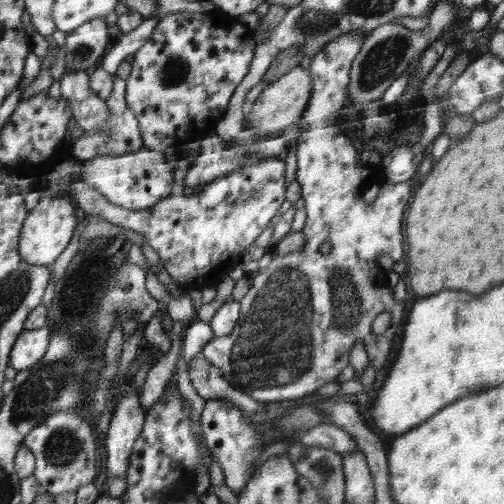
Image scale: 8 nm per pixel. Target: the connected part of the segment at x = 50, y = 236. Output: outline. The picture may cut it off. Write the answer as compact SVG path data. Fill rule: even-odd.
M49 188L40 192L38 204L30 211L22 225L18 252L21 259L28 264L50 266L70 243L76 228L76 214L72 204L66 198L57 198Z

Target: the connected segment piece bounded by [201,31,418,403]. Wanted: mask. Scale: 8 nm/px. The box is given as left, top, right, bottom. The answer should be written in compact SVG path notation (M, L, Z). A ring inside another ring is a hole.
M352 31L348 35L342 35L336 40L329 42L326 45L324 50L321 50L320 53L317 54L316 57L309 63L309 66L312 68L310 73L312 73L312 83L313 83L313 98L310 101L309 107L306 112L302 113L301 121L299 122L300 135L297 138L297 171L295 178L300 183L302 188L302 201L301 205L306 209L306 220L305 227L303 228L304 235L306 236L306 243L304 243L304 248L301 251L296 251L290 254L278 255L273 254L270 259L270 264L268 267L259 269L255 274L253 274L249 281L251 286L249 291L239 300L241 304L239 310L239 319L236 321L234 328L230 333L221 337L213 337L210 342L207 342L202 349L202 354L207 358L207 361L214 366L217 366L222 370L222 376L228 380L230 384L232 384L237 389L240 389L244 394L251 396L254 400L260 402L270 402L270 400L286 400L286 398L302 398L302 396L306 396L306 394L310 394L310 392L314 392L314 390L318 390L320 386L324 386L324 384L328 384L328 382L332 382L332 380L338 379L338 374L348 366L348 356L350 356L350 350L352 350L352 344L356 344L358 340L362 344L364 344L366 348L366 352L368 354L369 362L375 368L375 372L378 370L382 370L384 366L386 366L386 360L390 358L390 352L392 352L392 344L394 344L394 338L396 338L396 334L398 334L398 328L402 326L402 318L404 318L404 308L406 308L406 304L398 304L396 300L394 300L394 294L392 294L392 290L388 288L388 276L384 274L384 280L382 280L382 267L378 264L378 258L380 258L380 254L386 254L386 256L390 256L392 260L400 260L402 256L404 256L404 246L402 246L402 242L404 242L404 234L402 234L402 222L404 222L404 212L406 212L406 206L408 206L408 200L410 200L410 182L412 182L412 188L414 188L414 184L418 182L418 174L416 176L412 176L406 180L406 182L401 182L398 184L391 183L388 179L385 179L383 175L376 174L373 172L373 169L367 167L367 163L363 156L353 145L352 139L345 133L344 129L340 127L337 123L338 116L340 116L340 112L344 110L346 107L346 97L348 97L348 83L350 82L350 71L353 60L359 53L361 46L365 39L368 38L366 33L356 33L356 31ZM378 183L380 185L380 190L377 198L372 203L365 203L364 199L362 199L362 195L366 192L366 188L370 186L370 184ZM324 242L328 242L332 249L328 254L322 254L318 251L318 248L324 244ZM380 312L390 312L392 314L391 325L385 332L382 334L378 334L378 336L374 336L372 334L372 322L374 322L374 318L380 314Z

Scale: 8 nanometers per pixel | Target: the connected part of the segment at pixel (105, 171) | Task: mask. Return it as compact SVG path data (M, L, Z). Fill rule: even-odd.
M138 149L121 155L102 155L81 161L84 167L77 175L94 187L108 202L130 210L144 210L170 196L174 186L174 169L164 157L164 152Z

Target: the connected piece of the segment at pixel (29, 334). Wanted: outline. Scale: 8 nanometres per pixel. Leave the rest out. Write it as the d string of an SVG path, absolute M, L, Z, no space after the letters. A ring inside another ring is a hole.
M44 326L36 330L22 332L13 346L10 366L13 372L28 369L29 366L36 365L47 352L48 338L50 330Z

